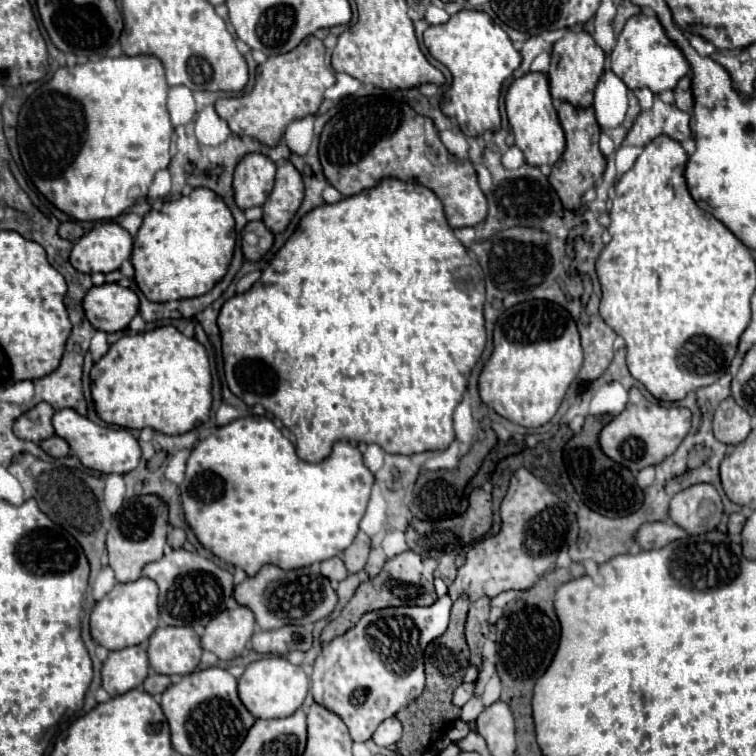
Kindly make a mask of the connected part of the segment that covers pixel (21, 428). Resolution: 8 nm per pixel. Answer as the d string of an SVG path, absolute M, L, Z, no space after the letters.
M47 402L37 404L35 410L31 410L31 414L25 414L15 422L15 428L13 428L15 436L31 442L41 442L45 438L51 438L55 434L55 428L51 424L53 414L55 410Z

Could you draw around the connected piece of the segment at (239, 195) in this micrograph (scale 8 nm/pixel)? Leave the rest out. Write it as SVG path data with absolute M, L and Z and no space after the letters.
M247 154L235 168L235 202L241 210L263 206L273 190L275 162L265 154Z

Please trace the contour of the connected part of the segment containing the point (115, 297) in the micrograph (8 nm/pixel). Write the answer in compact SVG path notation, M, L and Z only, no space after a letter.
M103 284L93 286L85 300L83 308L87 320L103 332L119 332L125 330L131 318L139 312L139 298L131 288L123 288L119 284Z

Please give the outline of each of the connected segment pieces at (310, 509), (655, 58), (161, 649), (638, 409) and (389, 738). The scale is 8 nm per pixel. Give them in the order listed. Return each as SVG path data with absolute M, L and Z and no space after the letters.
M249 414L217 428L193 448L179 490L185 518L199 542L217 558L255 576L265 564L297 570L333 558L351 546L365 514L373 480L359 448L347 442L335 442L329 458L311 464L297 456L291 440L269 418Z
M653 14L631 16L617 38L617 44L611 54L611 70L631 88L649 88L659 94L663 90L675 90L677 82L689 72L689 62L685 54L671 42L665 34L661 22Z
M191 626L157 628L149 638L147 654L159 674L191 674L201 660L201 638Z
M631 388L627 408L601 430L599 444L611 460L637 474L639 470L659 464L667 456L671 456L683 442L683 438L689 434L689 430L691 430L689 408L679 408L679 406L665 408L653 404L637 388Z
M393 716L393 718L387 718L379 724L379 728L375 730L373 734L373 740L377 746L393 746L399 742L401 738L401 732L403 732L403 726L401 722Z

